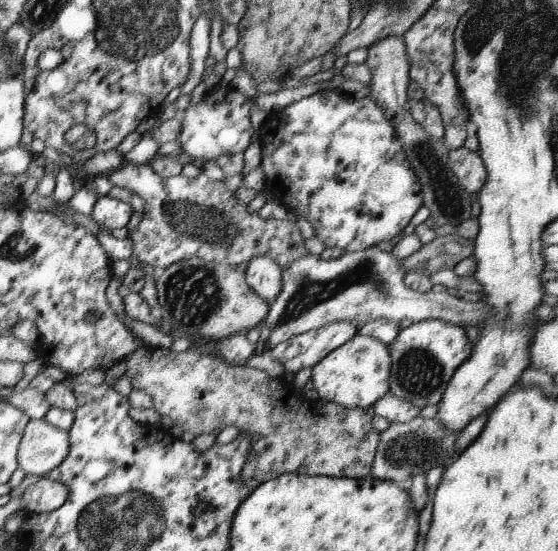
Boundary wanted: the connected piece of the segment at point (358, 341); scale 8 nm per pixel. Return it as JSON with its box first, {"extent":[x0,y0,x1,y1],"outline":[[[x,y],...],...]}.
{"extent":[309,333,391,409],"outline":[[[358,333],[346,343],[333,349],[311,367],[309,379],[318,395],[318,400],[336,403],[346,409],[370,408],[389,391],[389,367],[391,364],[387,346],[378,339]]]}

